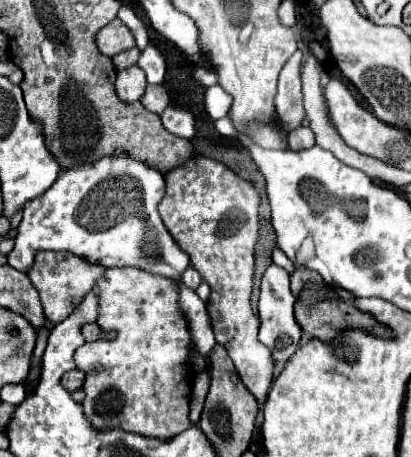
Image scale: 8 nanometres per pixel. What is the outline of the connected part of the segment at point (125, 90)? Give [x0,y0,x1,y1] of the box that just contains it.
[116,66,146,104]

